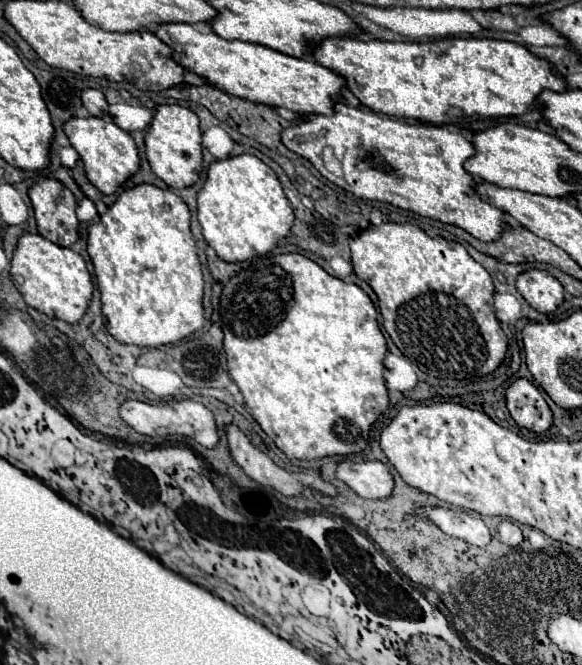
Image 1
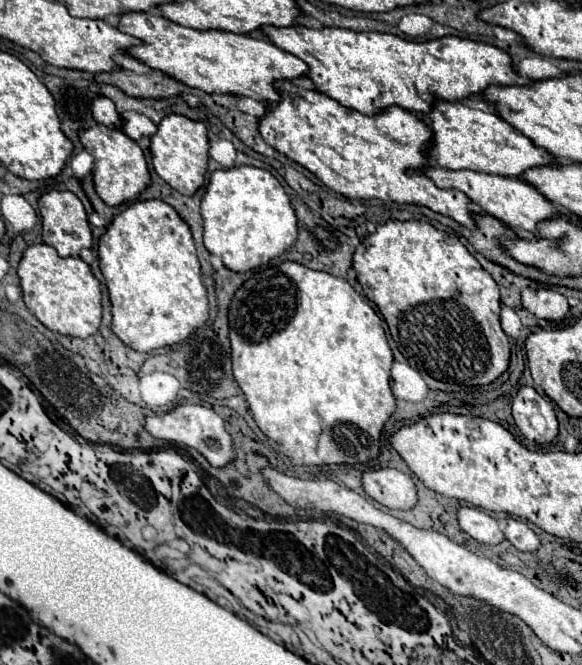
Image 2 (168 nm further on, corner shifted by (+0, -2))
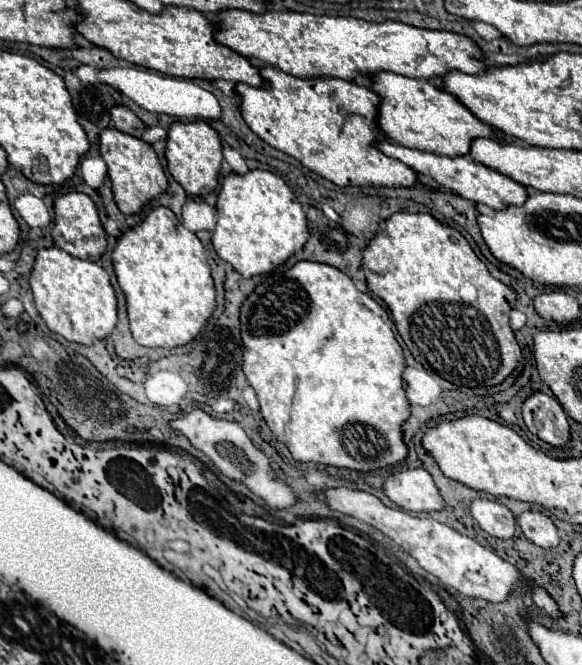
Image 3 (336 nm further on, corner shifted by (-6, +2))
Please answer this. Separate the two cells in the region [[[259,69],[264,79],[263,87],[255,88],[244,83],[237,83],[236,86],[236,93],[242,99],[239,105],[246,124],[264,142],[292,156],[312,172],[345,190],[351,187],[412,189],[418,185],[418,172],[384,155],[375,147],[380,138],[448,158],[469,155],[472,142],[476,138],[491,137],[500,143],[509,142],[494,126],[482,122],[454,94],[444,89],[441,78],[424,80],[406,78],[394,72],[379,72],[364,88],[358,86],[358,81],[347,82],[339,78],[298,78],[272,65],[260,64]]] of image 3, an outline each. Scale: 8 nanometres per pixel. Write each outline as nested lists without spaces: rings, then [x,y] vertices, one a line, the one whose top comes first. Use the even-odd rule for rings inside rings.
[[[260,64],[259,69],[264,79],[263,87],[255,88],[248,84],[237,83],[236,93],[242,99],[239,105],[246,124],[261,140],[292,156],[312,172],[345,190],[351,187],[412,189],[413,186],[418,185],[418,172],[384,155],[378,147],[375,147],[375,143],[379,142],[380,138],[385,138],[385,134],[378,127],[381,98],[371,90],[370,85],[364,88],[358,86],[358,81],[347,82],[339,78],[298,78],[272,65]]]
[[[379,72],[369,80],[369,85],[381,98],[378,127],[385,138],[402,146],[454,158],[469,155],[476,138],[491,137],[500,143],[509,142],[494,126],[482,122],[454,94],[444,89],[441,78],[424,80]]]

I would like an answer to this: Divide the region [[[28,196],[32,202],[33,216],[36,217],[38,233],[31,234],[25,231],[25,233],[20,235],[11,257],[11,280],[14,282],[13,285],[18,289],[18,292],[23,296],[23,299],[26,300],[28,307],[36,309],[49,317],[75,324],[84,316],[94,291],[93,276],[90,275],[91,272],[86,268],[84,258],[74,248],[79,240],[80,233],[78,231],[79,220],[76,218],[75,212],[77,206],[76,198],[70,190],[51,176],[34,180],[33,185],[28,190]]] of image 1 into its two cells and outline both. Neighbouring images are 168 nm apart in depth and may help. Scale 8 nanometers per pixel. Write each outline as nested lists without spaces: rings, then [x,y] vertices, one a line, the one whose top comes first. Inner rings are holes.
[[[49,176],[34,180],[33,185],[28,190],[28,196],[32,202],[38,233],[57,246],[74,248],[79,240],[80,232],[78,231],[79,220],[76,218],[75,212],[77,201],[73,193],[58,180]]]
[[[39,233],[20,235],[11,257],[10,277],[28,307],[49,317],[75,324],[90,305],[94,291],[93,276],[76,248],[57,246]]]

